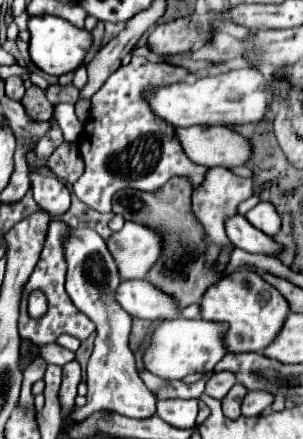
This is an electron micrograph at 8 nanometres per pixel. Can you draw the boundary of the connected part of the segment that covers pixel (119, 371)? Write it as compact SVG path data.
M69 229L63 239L63 255L67 255L65 289L75 307L87 313L89 319L97 325L95 349L87 365L87 403L85 407L77 407L73 411L73 423L81 423L83 419L87 419L87 415L101 409L111 409L133 419L149 419L157 413L157 399L141 381L135 367L135 357L127 345L131 315L127 315L127 311L123 311L113 299L113 291L117 289L121 279L105 241L93 229Z

